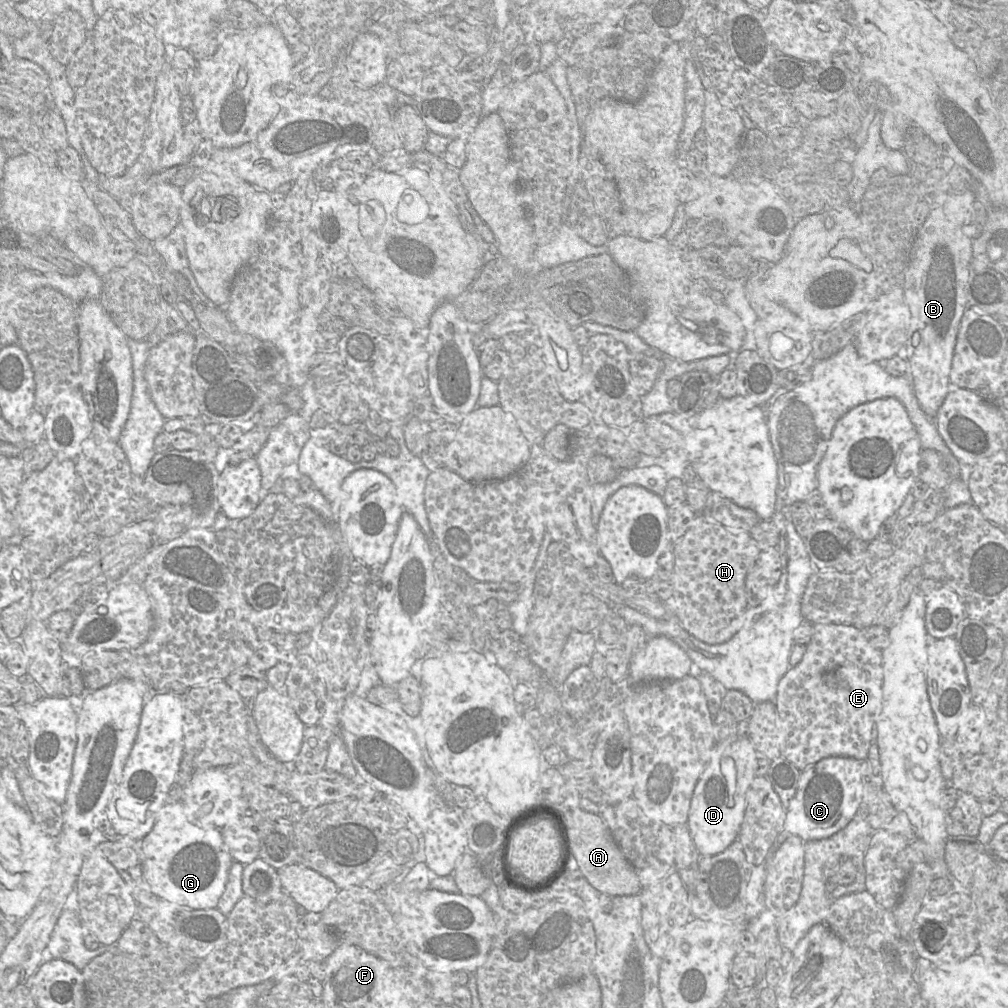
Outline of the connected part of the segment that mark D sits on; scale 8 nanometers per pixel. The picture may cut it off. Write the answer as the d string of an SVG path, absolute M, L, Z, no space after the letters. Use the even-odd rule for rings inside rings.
M738 738L734 742L715 744L693 791L687 820L692 841L701 856L719 854L737 840L756 764L757 751L750 739Z

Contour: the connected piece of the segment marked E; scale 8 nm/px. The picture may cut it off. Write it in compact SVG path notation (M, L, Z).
M813 624L811 642L801 661L790 667L781 678L775 696L780 718L781 756L793 763L800 771L821 759L846 756L863 761L871 746L871 735L876 723L881 698L884 697L882 676L882 650L872 647L863 634L864 629L852 625Z

